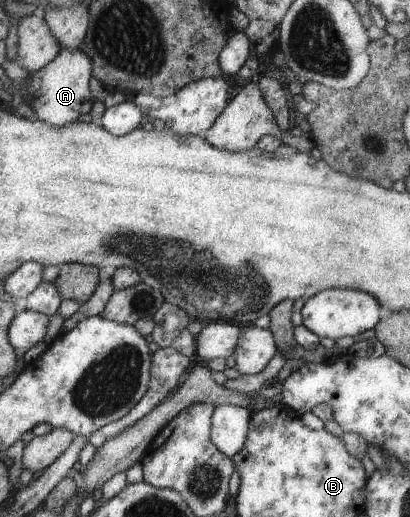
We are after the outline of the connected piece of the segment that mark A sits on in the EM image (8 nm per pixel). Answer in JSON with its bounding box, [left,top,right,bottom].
[19,48,94,127]

